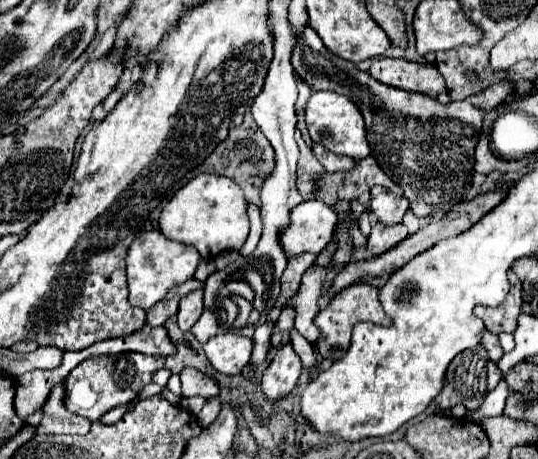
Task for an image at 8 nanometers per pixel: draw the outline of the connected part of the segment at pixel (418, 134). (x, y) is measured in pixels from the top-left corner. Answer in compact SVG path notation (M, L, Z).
M306 26L296 40L292 68L296 76L314 90L332 90L356 102L366 120L372 156L404 190L404 196L418 216L444 214L468 196L474 174L474 148L482 132L484 116L518 96L510 82L494 82L494 86L472 94L466 100L440 104L426 94L384 86L370 78L368 72L358 70L356 64L330 54L310 26Z

